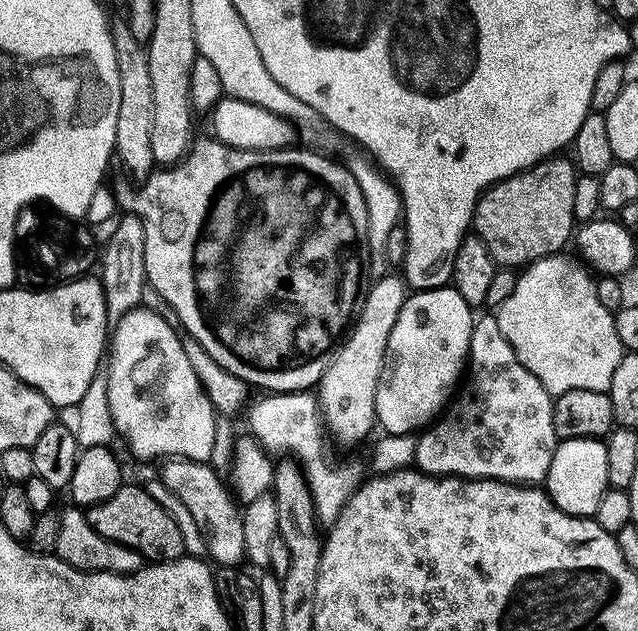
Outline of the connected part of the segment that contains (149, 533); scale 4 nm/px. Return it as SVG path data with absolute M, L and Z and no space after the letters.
M123 483L112 498L89 505L85 513L88 526L92 526L96 534L136 550L147 561L178 560L186 552L186 540L180 534L180 526L176 526L176 518L172 518L172 514L168 514L168 510L164 510L164 506L160 506L160 502L156 502L141 483Z

